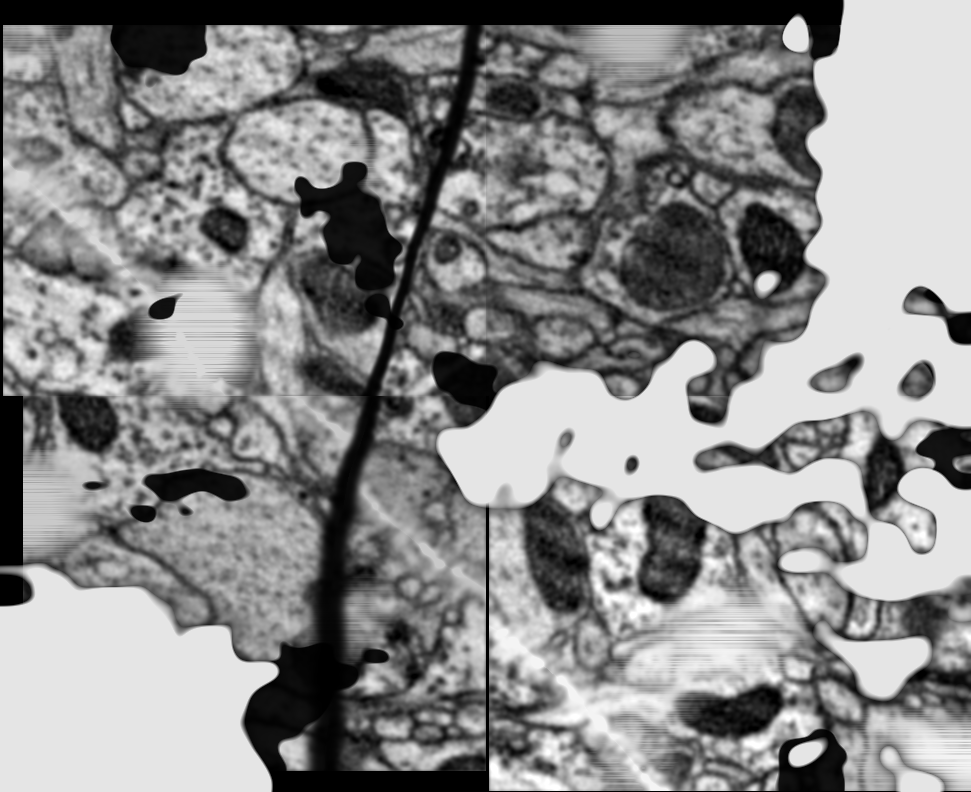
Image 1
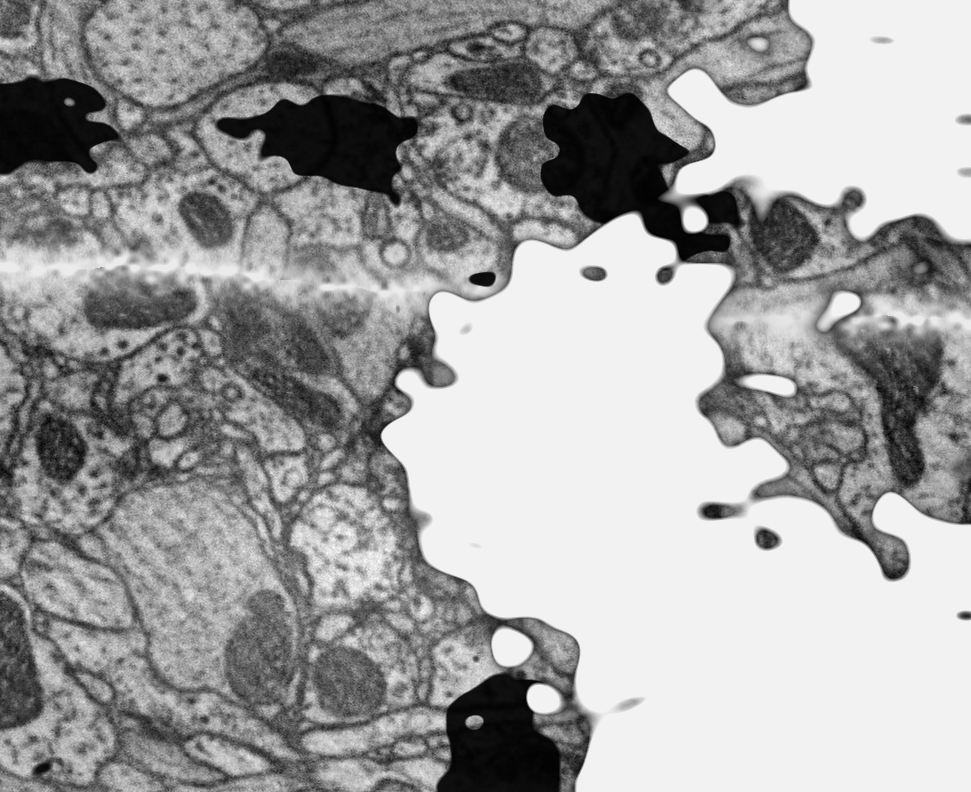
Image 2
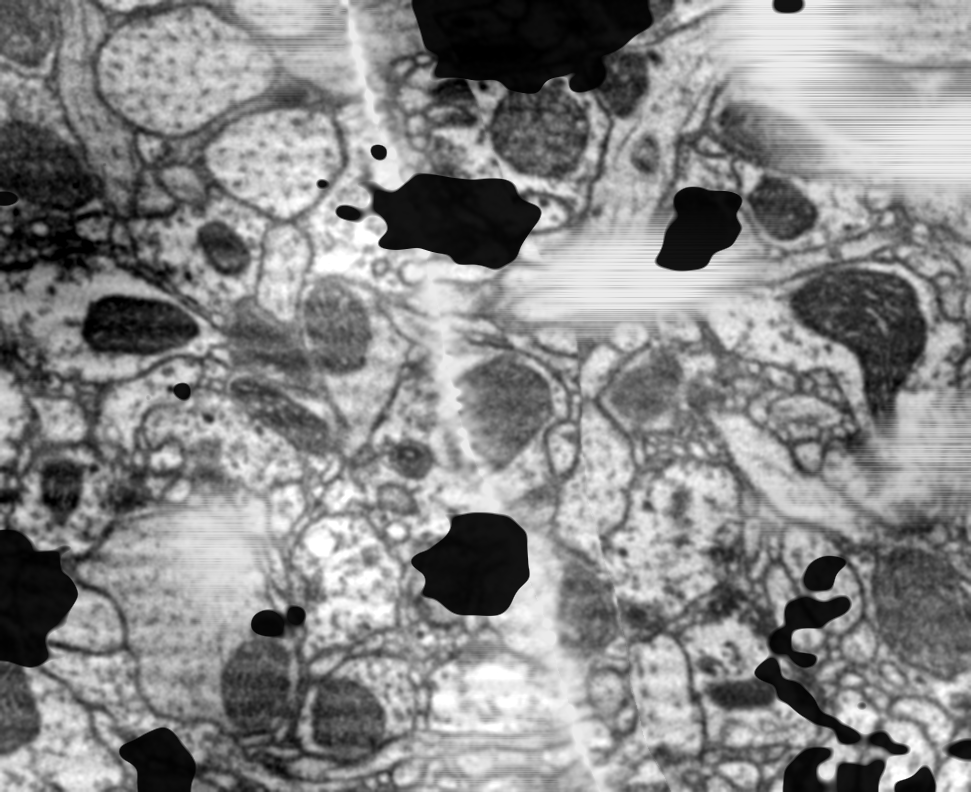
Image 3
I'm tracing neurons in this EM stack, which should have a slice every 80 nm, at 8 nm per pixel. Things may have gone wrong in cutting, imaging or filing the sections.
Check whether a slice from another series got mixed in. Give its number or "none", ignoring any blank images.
none

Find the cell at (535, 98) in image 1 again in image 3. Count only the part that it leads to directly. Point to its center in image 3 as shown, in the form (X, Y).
(442, 83)

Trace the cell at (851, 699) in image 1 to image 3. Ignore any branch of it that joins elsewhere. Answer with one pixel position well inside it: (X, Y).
(855, 719)

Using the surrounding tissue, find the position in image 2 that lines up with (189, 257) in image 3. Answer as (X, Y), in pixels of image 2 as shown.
(170, 232)

